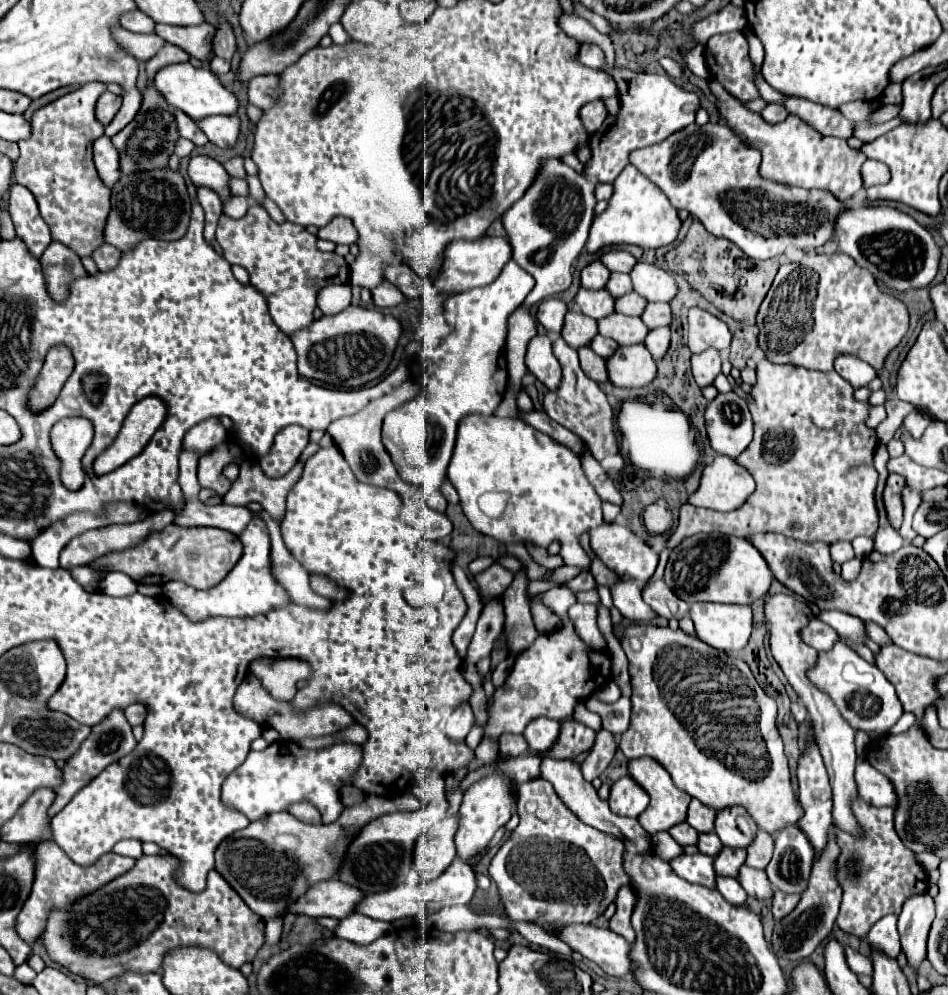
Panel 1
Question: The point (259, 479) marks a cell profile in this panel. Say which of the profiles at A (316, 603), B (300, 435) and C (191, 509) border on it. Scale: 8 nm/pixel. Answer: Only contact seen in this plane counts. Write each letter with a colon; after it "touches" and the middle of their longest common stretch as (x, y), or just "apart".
A: touches (271, 516)
B: touches (275, 478)
C: touches (234, 504)

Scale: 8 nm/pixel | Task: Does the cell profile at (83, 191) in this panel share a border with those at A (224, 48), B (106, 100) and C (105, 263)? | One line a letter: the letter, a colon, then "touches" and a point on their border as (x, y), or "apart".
A: apart
B: touches (95, 110)
C: touches (97, 248)

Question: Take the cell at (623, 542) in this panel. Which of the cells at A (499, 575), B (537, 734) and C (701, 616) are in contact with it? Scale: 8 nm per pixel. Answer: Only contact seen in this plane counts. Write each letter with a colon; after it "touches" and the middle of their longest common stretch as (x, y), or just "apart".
A: apart
B: apart
C: apart

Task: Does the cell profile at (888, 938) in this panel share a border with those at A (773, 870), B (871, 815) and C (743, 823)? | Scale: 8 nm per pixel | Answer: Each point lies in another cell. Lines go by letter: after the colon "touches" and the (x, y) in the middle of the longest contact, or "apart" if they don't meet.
A: apart
B: touches (879, 919)
C: apart

